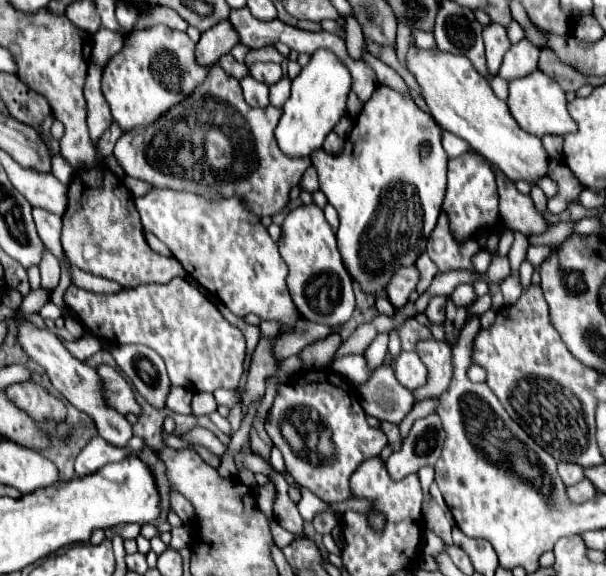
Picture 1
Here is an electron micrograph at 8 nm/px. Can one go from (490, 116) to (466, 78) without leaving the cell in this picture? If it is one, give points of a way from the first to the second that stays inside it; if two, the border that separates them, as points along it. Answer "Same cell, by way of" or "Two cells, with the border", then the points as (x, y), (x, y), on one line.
Same cell, by way of (481, 97)

